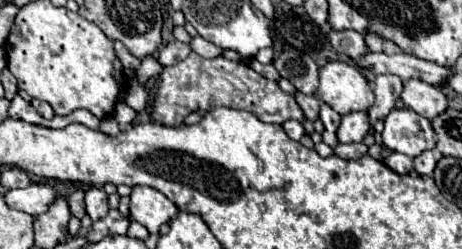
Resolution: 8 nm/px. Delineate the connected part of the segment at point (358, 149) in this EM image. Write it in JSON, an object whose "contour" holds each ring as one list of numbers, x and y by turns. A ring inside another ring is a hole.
{"contour":[[349,143,349,145,337,145,333,149,333,153,337,157,343,157,343,159,359,159,363,155,367,154,368,147,363,143]]}

